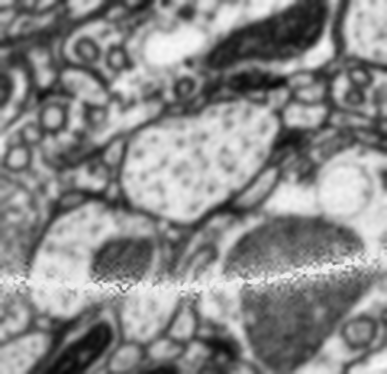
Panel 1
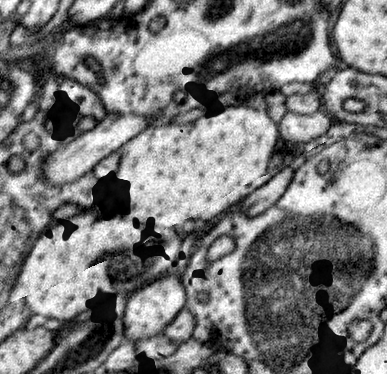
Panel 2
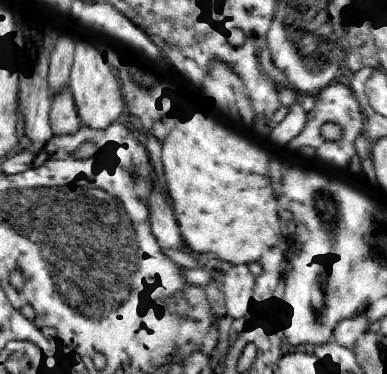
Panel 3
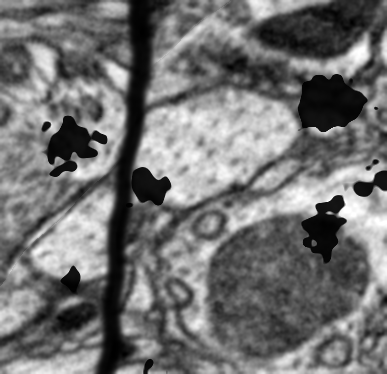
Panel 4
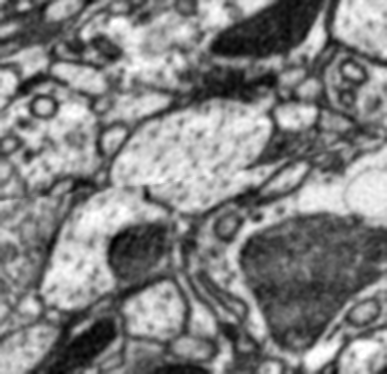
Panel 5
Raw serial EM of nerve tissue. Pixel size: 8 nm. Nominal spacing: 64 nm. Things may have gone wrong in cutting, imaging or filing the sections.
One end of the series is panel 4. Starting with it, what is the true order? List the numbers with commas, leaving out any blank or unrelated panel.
4, 5, 1, 2, 3

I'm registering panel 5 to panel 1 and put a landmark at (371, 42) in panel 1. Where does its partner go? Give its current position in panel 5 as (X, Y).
(359, 32)

